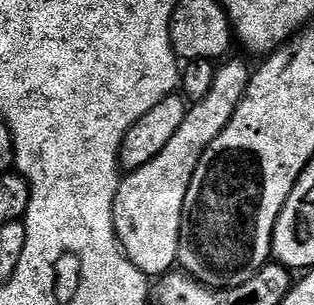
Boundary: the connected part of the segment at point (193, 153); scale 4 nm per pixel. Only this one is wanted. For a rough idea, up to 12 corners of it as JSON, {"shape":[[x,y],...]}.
{"shape":[[220,63],[207,96],[119,181],[123,253],[148,278],[176,267],[189,182],[251,81]]}

